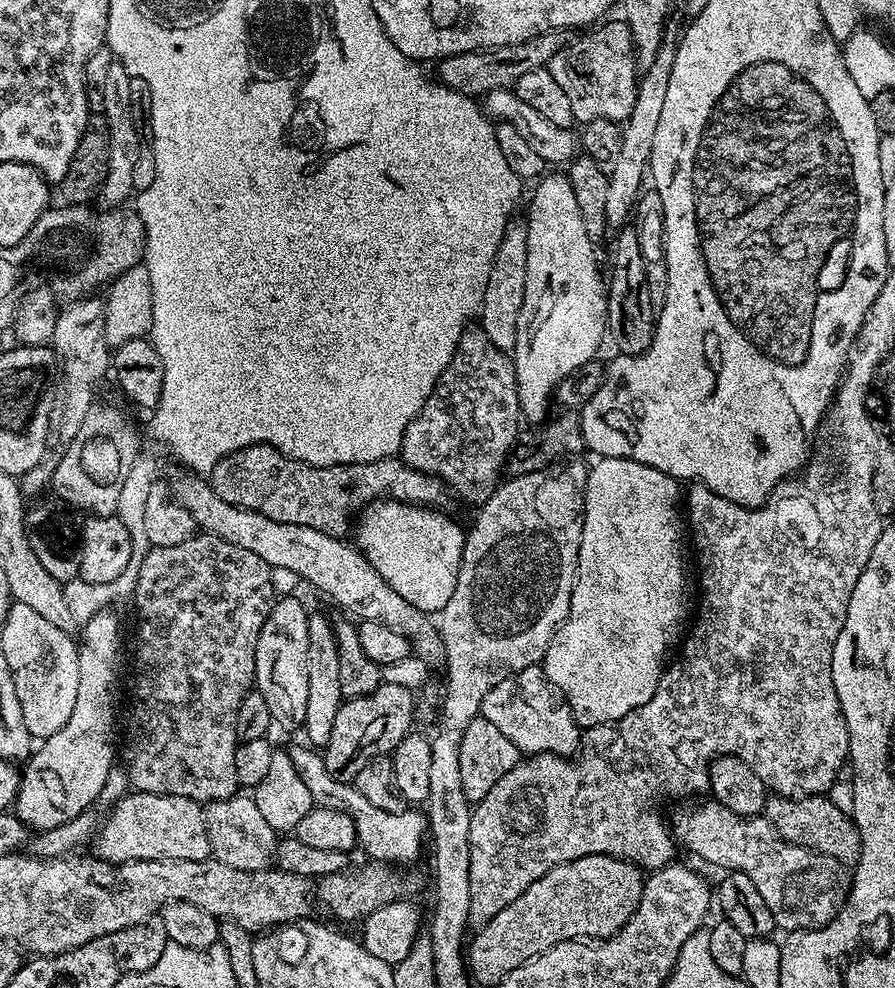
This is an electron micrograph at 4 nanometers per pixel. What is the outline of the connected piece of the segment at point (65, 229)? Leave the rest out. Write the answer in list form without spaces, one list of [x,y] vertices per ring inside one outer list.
[[[82,204],[59,207],[49,207],[34,222],[26,248],[41,252],[48,259],[48,292],[61,300],[61,305],[89,299],[95,288],[111,285],[126,270],[143,261],[144,223],[135,210],[127,212],[124,206],[108,206],[103,209],[105,212],[95,212],[92,206]]]

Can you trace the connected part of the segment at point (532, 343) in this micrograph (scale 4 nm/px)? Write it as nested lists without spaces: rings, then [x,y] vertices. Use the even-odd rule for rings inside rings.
[[[544,174],[539,177],[536,185],[532,201],[528,204],[528,216],[526,215],[526,298],[518,314],[516,345],[510,353],[512,366],[516,370],[520,414],[525,421],[536,420],[532,422],[543,421],[549,415],[548,400],[550,404],[556,387],[567,376],[579,373],[584,363],[597,355],[600,343],[605,343],[607,325],[606,280],[603,275],[600,277],[596,252],[592,249],[594,237],[582,222],[582,214],[578,211],[578,202],[574,199],[574,190],[567,175]]]

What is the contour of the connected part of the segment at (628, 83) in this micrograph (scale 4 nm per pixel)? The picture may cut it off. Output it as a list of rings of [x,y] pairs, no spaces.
[[[623,19],[611,20],[604,22],[609,24],[601,23],[585,31],[580,34],[585,36],[577,40],[575,37],[550,58],[547,66],[570,101],[573,121],[581,125],[589,124],[591,120],[623,122],[634,110],[638,87],[636,49],[632,47],[632,35]]]

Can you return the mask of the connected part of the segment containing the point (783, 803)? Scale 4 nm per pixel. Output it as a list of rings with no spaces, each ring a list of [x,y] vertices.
[[[773,795],[764,812],[786,842],[834,858],[842,865],[855,865],[860,858],[860,831],[851,815],[845,809],[843,812],[834,801],[828,799],[827,795],[807,796],[801,800]]]

